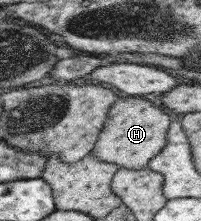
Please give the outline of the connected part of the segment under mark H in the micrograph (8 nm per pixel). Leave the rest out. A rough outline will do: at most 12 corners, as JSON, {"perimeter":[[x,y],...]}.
{"perimeter":[[148,98],[108,107],[90,153],[144,169],[166,142],[170,116]]}

